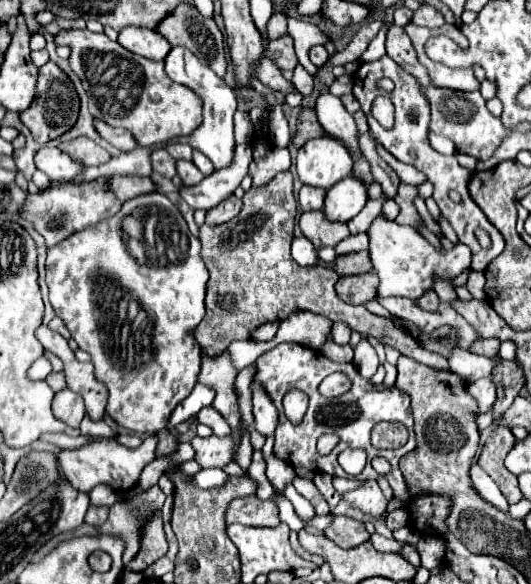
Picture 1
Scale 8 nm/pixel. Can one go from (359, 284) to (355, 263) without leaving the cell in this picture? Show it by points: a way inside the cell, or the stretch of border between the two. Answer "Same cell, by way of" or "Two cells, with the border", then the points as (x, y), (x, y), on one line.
Two cells, with the border (340, 276), (360, 275), (370, 273), (373, 271)

